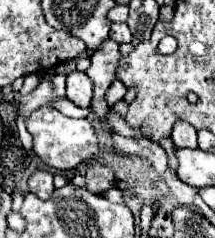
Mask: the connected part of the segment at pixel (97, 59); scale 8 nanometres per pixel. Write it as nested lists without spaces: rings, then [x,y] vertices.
[[[107,40],[107,42],[103,42],[103,46],[99,46],[99,50],[95,50],[91,54],[91,66],[85,72],[95,84],[91,108],[101,118],[101,122],[107,122],[105,114],[109,112],[109,106],[105,102],[105,92],[115,82],[115,70],[117,70],[119,58],[121,58],[119,44]]]

